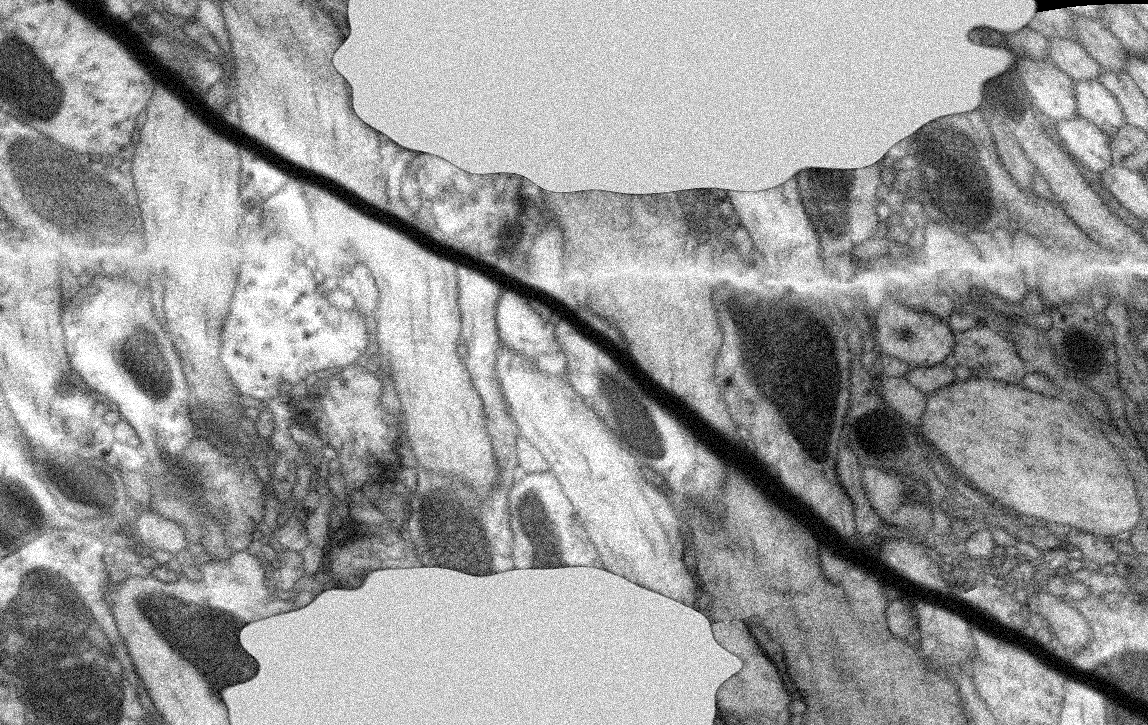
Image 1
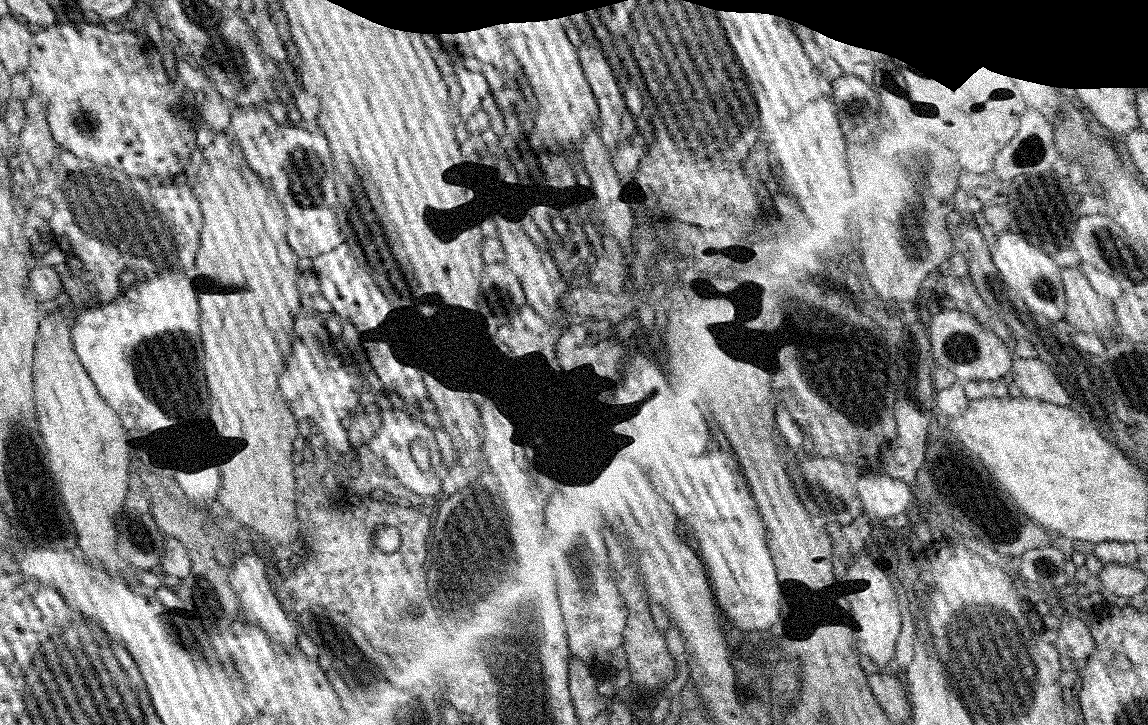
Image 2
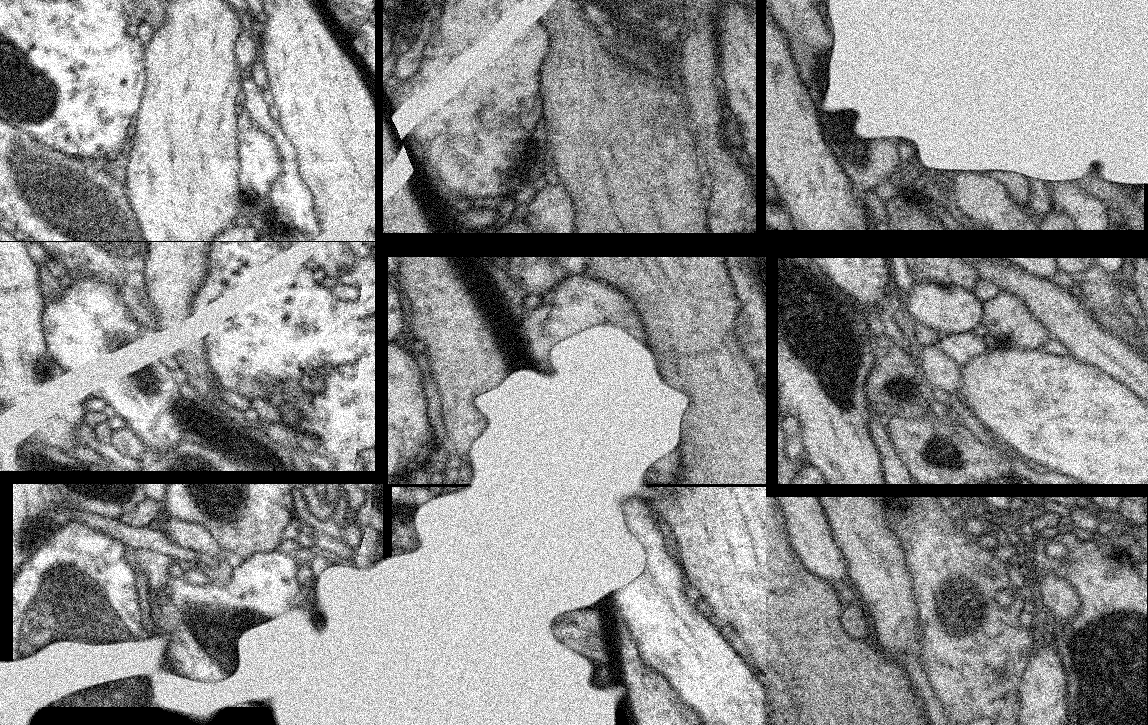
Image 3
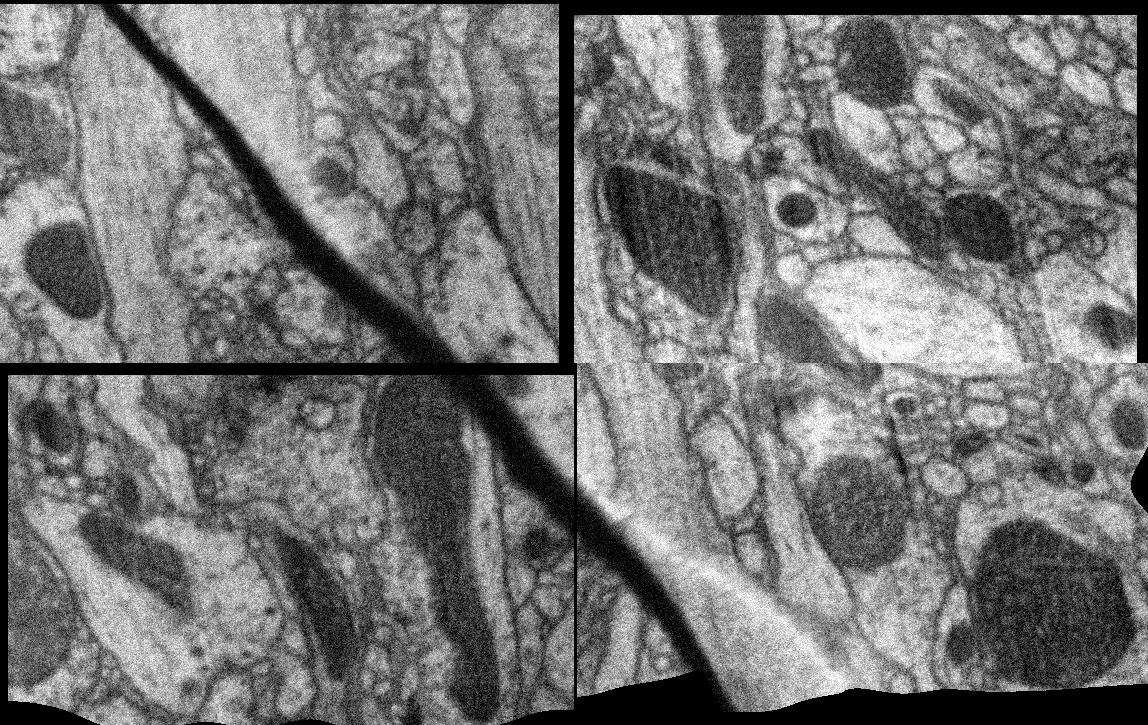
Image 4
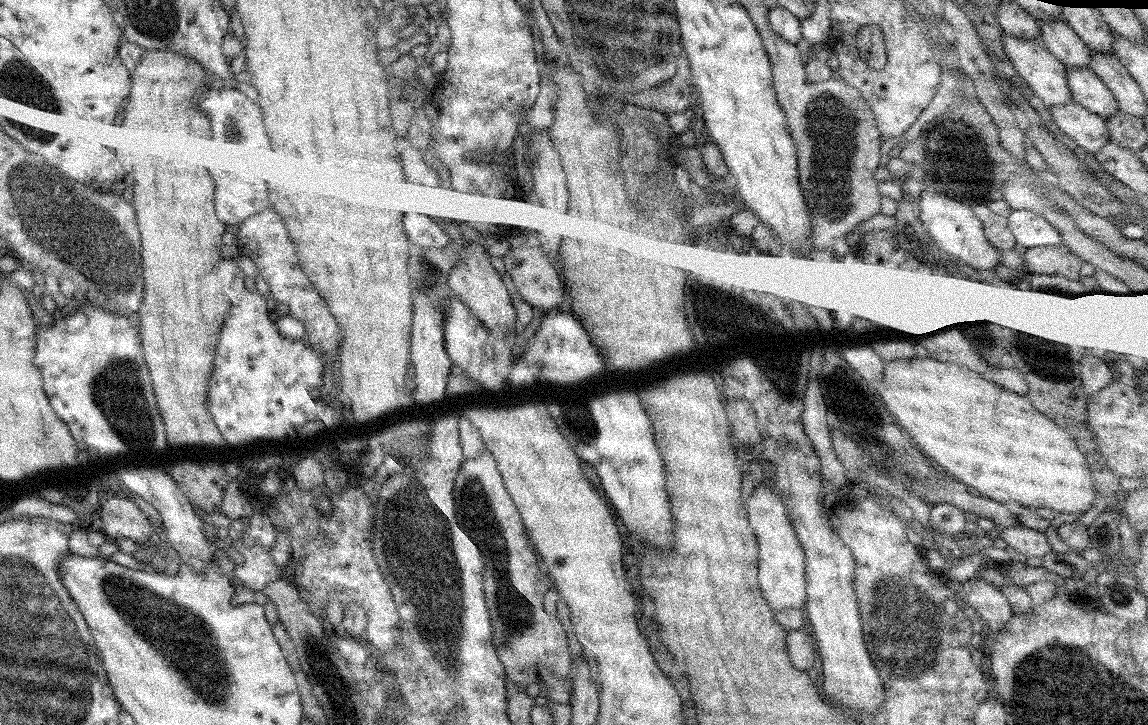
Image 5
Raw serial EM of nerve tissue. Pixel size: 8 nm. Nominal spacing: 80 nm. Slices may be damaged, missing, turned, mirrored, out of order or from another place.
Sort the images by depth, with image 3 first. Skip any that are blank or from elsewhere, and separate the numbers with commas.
3, 1, 5, 4, 2

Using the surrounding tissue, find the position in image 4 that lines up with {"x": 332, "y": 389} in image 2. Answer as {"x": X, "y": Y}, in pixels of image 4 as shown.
{"x": 233, "y": 256}

